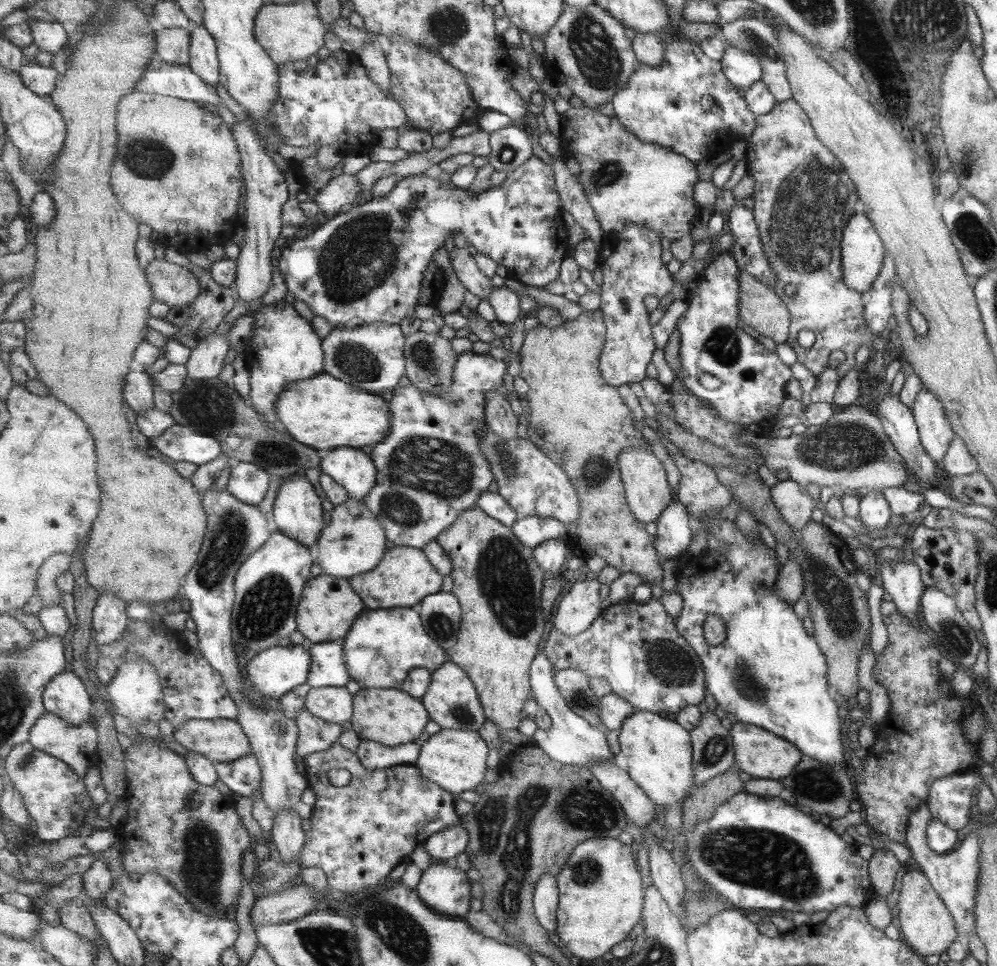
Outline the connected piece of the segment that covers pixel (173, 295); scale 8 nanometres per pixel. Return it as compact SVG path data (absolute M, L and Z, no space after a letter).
M155 259L146 268L154 297L172 308L191 304L201 292L199 276L179 264Z

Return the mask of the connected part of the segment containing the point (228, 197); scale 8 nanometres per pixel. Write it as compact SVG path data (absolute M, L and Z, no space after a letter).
M132 92L121 99L121 108L117 116L117 132L121 132L119 142L117 142L117 160L113 163L112 168L112 187L117 192L117 198L121 201L124 209L133 214L141 223L151 224L150 228L156 232L158 239L164 241L169 247L181 251L183 254L189 252L202 252L209 250L213 244L221 247L227 246L231 236L235 234L235 229L241 224L241 218L237 215L239 200L241 200L241 190L246 186L244 173L242 172L242 158L240 149L237 146L236 137L233 136L232 128L229 128L220 116L215 116L207 109L202 109L199 103L188 101L172 96L161 96L161 94L143 94L143 92Z

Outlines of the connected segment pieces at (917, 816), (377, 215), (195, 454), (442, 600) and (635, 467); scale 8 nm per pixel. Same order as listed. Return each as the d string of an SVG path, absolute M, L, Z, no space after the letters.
M925 803L912 812L908 819L905 846L913 861L919 866L919 871L932 881L933 888L936 889L940 899L951 913L952 919L956 920L957 937L963 939L965 935L974 932L973 926L976 924L976 894L979 891L980 880L979 834L975 831L963 838L963 842L955 850L945 854L937 854L929 850L928 840L925 836L925 829L931 818Z
M533 155L523 166L520 166L515 172L510 173L508 180L501 186L493 186L491 189L482 192L481 194L472 193L468 190L461 190L448 182L442 182L438 178L430 178L424 174L413 175L401 179L398 185L386 196L378 199L371 199L362 205L355 204L350 211L346 213L337 214L329 218L329 220L322 226L316 229L312 235L299 239L287 246L283 250L279 258L280 272L287 284L289 297L296 297L305 302L312 313L326 319L334 329L355 329L365 325L373 325L377 322L389 323L399 325L407 316L412 319L415 315L415 310L420 304L421 291L424 284L423 279L430 264L434 261L437 252L440 248L445 246L445 242L449 240L449 236L462 232L464 238L467 240L469 246L474 252L479 252L493 259L497 264L501 264L507 269L509 276L519 282L531 285L534 287L543 287L555 280L559 280L561 274L561 264L563 264L563 254L565 250L571 247L569 243L569 232L563 220L563 207L560 193L556 185L556 172L553 165L547 165L539 156Z
M182 424L173 425L165 434L151 440L149 445L172 463L186 461L201 466L213 463L224 454L217 437L205 436L205 433Z
M439 592L427 596L418 607L429 636L443 648L457 644L464 615L462 604L452 593Z
M651 446L641 448L625 448L620 456L620 471L626 488L629 506L634 515L642 522L658 522L661 515L671 506L673 493L667 482L667 470L663 462L655 456Z

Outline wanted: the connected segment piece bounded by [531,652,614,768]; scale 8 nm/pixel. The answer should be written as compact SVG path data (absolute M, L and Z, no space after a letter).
M545 652L536 656L531 668L534 700L540 708L544 708L549 713L553 723L549 730L538 729L533 743L548 752L553 759L563 764L590 768L593 763L599 761L613 761L614 755L611 753L609 744L607 744L606 733L604 730L595 728L582 716L573 712L566 698L562 695L559 686L557 686L555 680L557 673L558 670Z

